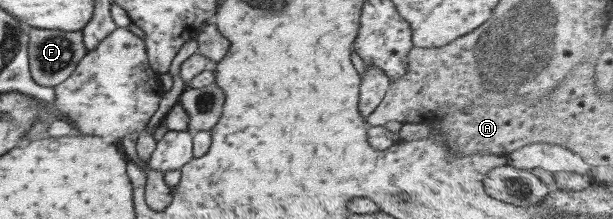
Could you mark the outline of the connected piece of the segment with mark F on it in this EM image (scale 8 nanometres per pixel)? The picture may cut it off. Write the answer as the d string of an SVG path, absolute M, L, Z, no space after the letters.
M30 28L28 30L28 56L31 77L40 86L55 87L64 82L87 53L82 31L64 32Z

